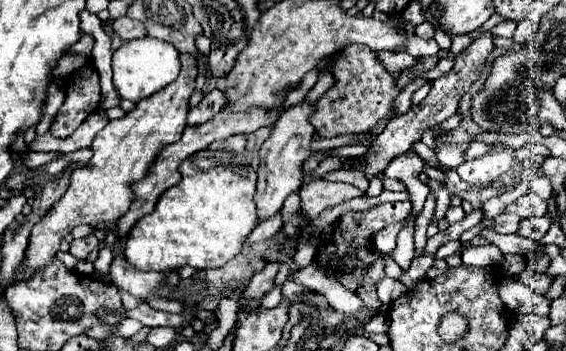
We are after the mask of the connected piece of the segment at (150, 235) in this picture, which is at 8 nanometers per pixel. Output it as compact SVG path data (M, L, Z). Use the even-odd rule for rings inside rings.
M204 150L182 162L180 172L182 180L176 186L168 188L158 198L154 210L138 220L126 236L124 258L140 270L168 272L180 266L194 266L198 270L220 268L240 252L244 238L256 226L256 206L252 202L256 192L256 170L248 164L244 154L232 154L224 150L214 154L210 150Z

